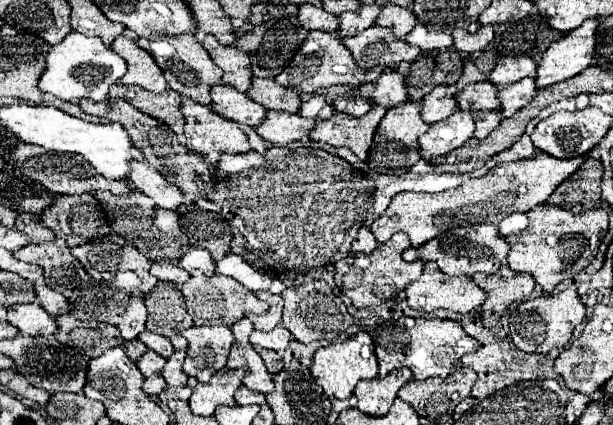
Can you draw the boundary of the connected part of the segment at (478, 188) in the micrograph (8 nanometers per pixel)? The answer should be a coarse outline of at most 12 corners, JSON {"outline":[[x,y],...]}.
{"outline":[[586,157],[502,163],[442,193],[398,193],[378,243],[498,225],[544,203]]}

